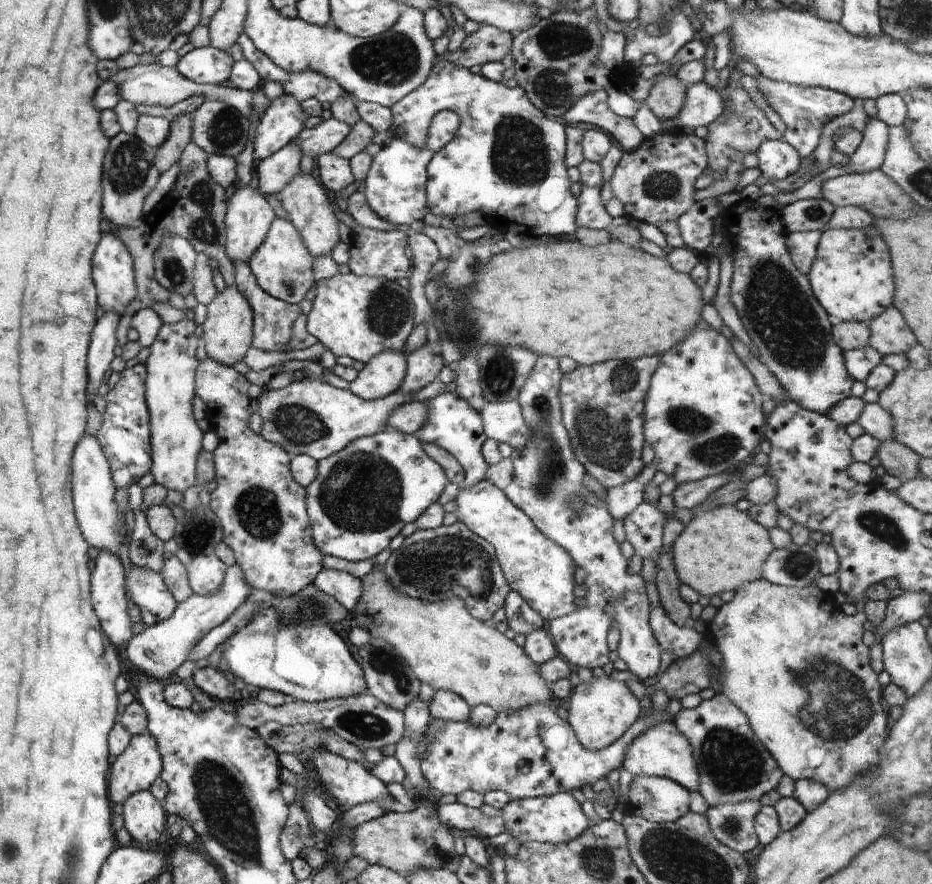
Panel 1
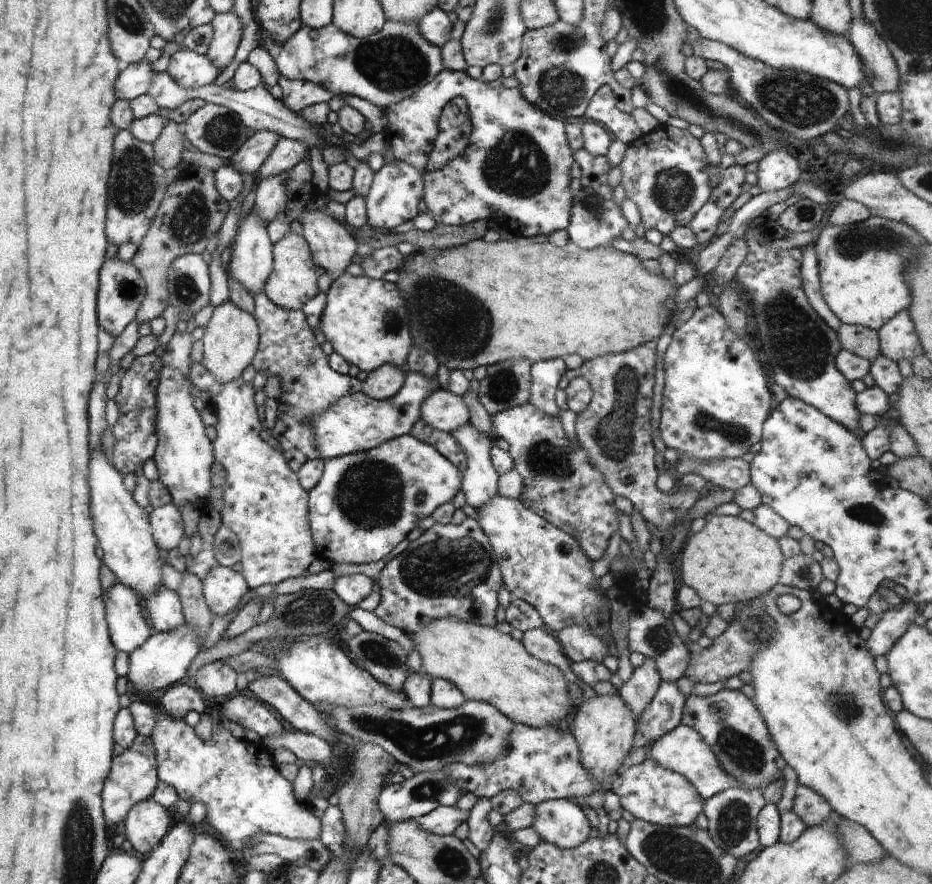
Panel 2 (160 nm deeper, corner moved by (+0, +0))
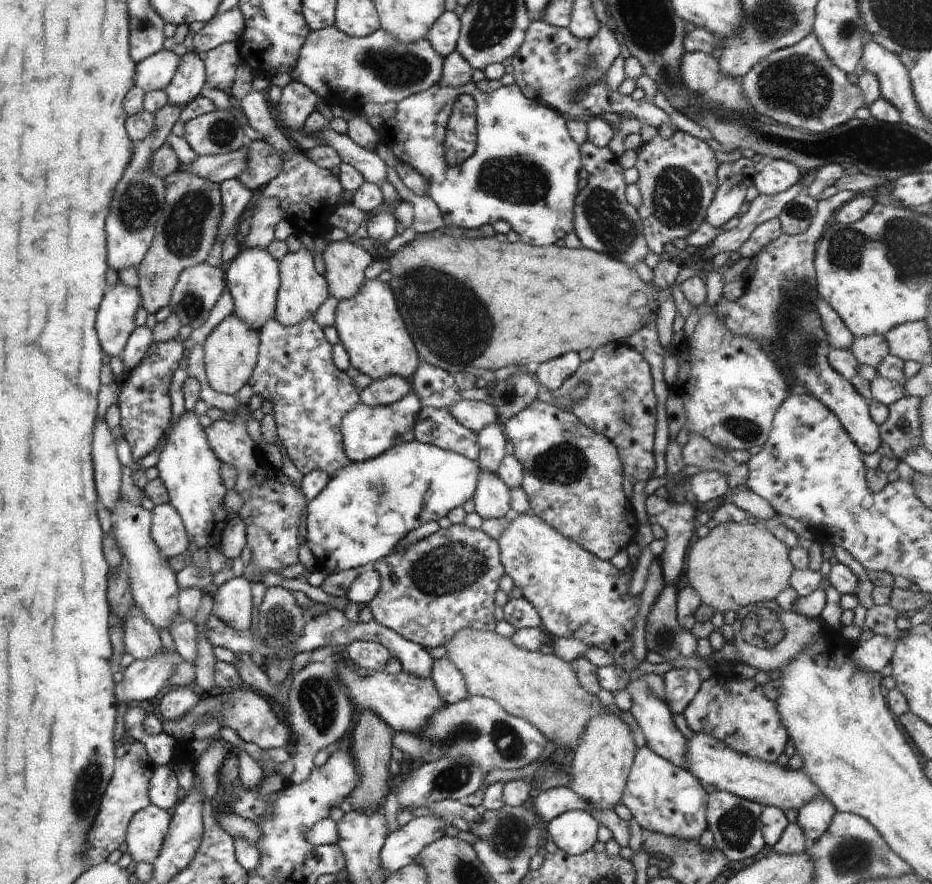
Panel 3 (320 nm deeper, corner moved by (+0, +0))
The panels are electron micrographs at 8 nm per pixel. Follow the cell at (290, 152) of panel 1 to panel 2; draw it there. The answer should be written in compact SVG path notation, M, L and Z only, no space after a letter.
M285 171L278 176L262 179L256 188L256 198L252 208L253 214L259 215L266 226L278 214L282 214L286 210L288 190L285 182L288 173L289 171Z

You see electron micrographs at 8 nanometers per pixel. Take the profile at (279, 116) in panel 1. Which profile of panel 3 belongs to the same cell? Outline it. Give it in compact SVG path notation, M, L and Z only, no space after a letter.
M247 146L227 155L198 155L190 164L180 164L180 170L220 184L237 178L244 170L246 155Z

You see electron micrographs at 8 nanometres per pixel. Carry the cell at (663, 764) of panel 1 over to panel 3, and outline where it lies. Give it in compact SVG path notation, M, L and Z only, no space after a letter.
M696 733L687 740L686 754L686 769L700 781L708 795L716 791L726 791L765 806L761 812L761 831L768 846L774 846L788 826L788 819L784 815L786 810L799 810L811 800L824 798L817 784L804 769L792 769L789 764L785 767L777 762L761 761L743 755L712 735Z

